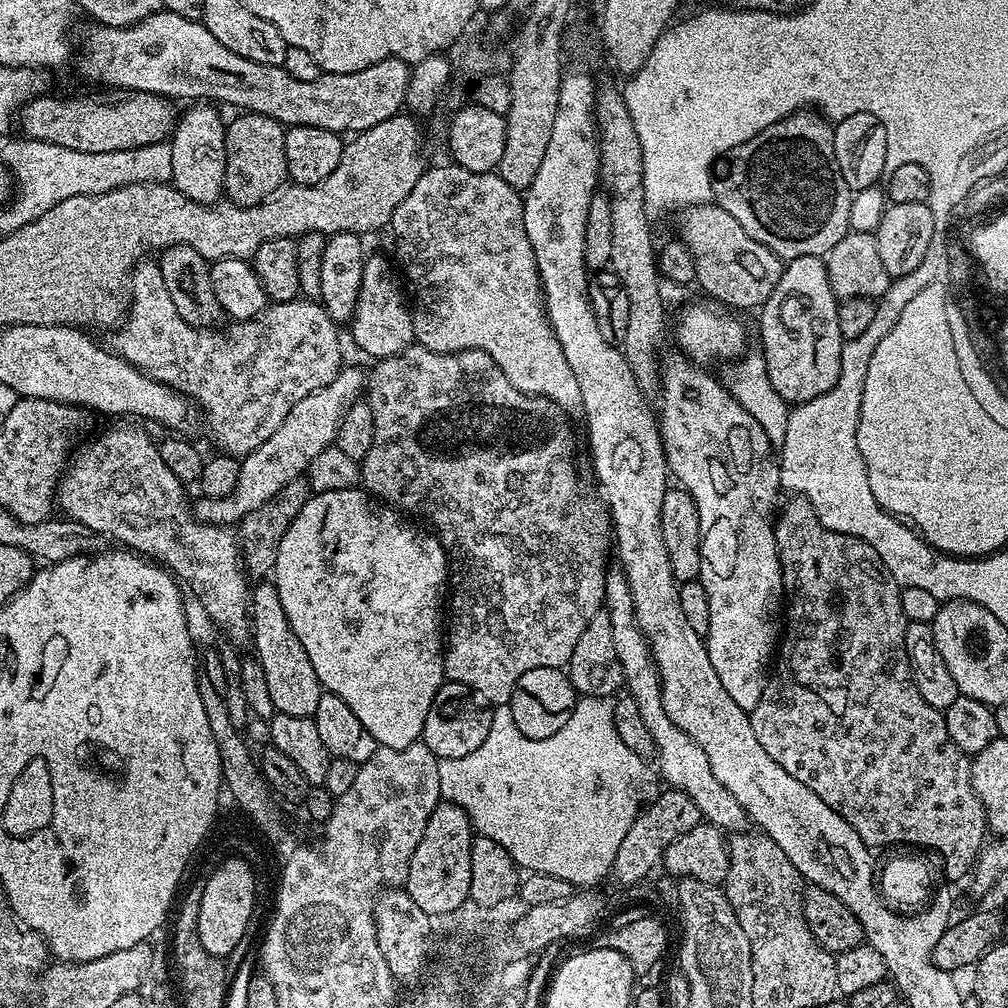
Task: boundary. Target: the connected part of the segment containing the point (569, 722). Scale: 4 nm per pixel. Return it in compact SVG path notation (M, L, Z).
M580 696L570 718L566 718L566 726L562 730L558 730L556 737L547 743L542 740L526 738L526 734L522 734L522 730L518 730L518 726L514 722L511 707L493 707L488 721L488 733L482 746L478 746L478 750L466 754L466 758L450 758L440 761L438 775L441 782L441 797L447 803L457 804L459 808L466 810L466 814L472 819L475 831L481 836L493 839L499 846L504 846L505 850L509 852L510 858L521 869L528 872L550 874L554 878L562 878L566 882L570 882L573 886L596 886L603 876L607 877L611 873L612 863L618 854L618 846L622 846L622 838L626 838L630 826L634 826L637 816L640 815L645 805L655 800L662 791L662 780L657 769L653 765L651 768L648 765L651 763L645 757L634 754L634 750L630 750L630 746L626 746L626 742L622 742L622 738L618 738L612 706L613 701L607 696Z

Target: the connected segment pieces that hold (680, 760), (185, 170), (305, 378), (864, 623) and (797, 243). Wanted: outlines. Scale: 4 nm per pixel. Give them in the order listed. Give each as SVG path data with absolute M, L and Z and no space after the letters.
M609 571L604 591L604 608L610 618L610 626L614 626L614 648L618 650L618 660L622 662L624 688L627 695L634 698L638 714L642 714L642 722L646 722L646 730L650 730L650 736L654 738L655 759L660 760L658 772L663 783L668 788L677 788L694 798L694 804L698 806L701 817L707 823L714 824L721 830L743 829L746 817L742 806L738 806L738 802L734 802L734 794L730 794L730 790L726 790L726 786L722 786L722 782L714 778L714 770L710 770L710 761L702 751L702 746L698 746L698 742L694 742L694 738L690 738L686 730L678 730L678 726L670 722L670 714L666 714L660 671L656 669L648 639L644 637L636 621L634 598L623 571Z
M208 102L193 103L185 114L179 117L172 129L170 143L170 166L172 167L171 185L186 198L203 204L217 203L225 195L226 182L226 127L225 117L215 112L217 109Z
M145 258L141 260L132 270L130 277L130 307L126 313L124 323L115 329L114 335L116 337L110 341L110 347L112 351L117 352L126 362L130 362L135 368L142 370L150 378L170 386L176 392L187 396L189 400L197 405L204 404L204 412L202 408L203 419L204 416L208 419L208 428L212 431L212 440L220 447L217 449L221 453L243 458L249 456L254 450L258 450L258 446L262 446L262 442L266 442L266 438L270 438L270 434L274 434L274 430L278 430L278 426L282 426L282 418L286 418L286 414L290 414L290 410L294 410L294 406L298 406L298 402L302 402L302 398L306 398L306 394L314 394L314 390L334 382L334 378L340 373L340 369L345 363L344 348L340 345L341 329L330 318L330 314L326 314L324 305L315 299L297 298L281 304L269 303L268 307L256 315L253 320L237 320L229 323L230 326L225 332L216 332L220 330L213 330L212 328L195 328L190 326L190 322L183 320L174 310L174 301L170 299L170 294L166 291L166 282L162 282L162 270L159 263L155 259L151 259Z
M802 494L793 495L783 501L778 515L775 517L776 549L780 555L780 569L784 572L784 596L786 597L786 623L782 628L782 639L778 644L778 655L774 667L762 690L762 698L758 698L758 706L750 714L754 734L758 734L758 742L762 742L766 754L786 770L802 786L810 786L826 806L830 806L862 838L862 842L873 850L890 846L915 846L920 850L931 850L944 859L943 875L952 880L960 880L973 871L982 849L985 847L984 836L988 832L988 819L984 813L984 803L972 785L972 761L954 742L950 742L950 734L946 730L944 713L941 709L930 706L922 694L918 694L918 686L912 677L910 658L906 654L906 626L908 620L902 614L902 598L900 585L896 579L884 569L882 558L878 558L878 550L862 538L854 538L850 534L838 534L826 526L814 514L810 502Z
M801 110L774 122L774 126L766 126L766 130L762 130L758 134L754 134L754 138L742 142L742 146L734 146L734 150L730 150L725 156L719 156L712 166L712 200L719 204L722 210L726 210L726 214L730 214L730 218L734 218L734 222L738 222L738 226L742 226L742 230L746 230L746 234L750 234L750 238L762 242L762 246L766 246L775 256L779 256L785 262L803 256L827 257L828 251L834 246L838 246L838 242L842 242L842 238L852 227L850 206L854 193L850 186L846 186L846 178L842 178L842 170L838 170L838 158L834 154L833 127L833 121L819 111Z

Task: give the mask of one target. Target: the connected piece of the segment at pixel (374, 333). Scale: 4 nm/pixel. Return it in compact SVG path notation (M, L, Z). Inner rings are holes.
M372 255L365 259L358 306L356 307L356 313L352 316L350 325L353 342L366 355L372 356L371 358L393 356L402 350L413 347L414 344L412 310L407 303L404 305L406 292L402 287L402 280L394 267L393 261L389 260L384 256Z

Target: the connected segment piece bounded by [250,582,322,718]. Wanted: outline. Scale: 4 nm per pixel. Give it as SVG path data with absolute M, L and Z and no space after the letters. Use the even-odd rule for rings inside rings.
M260 582L250 592L250 644L256 647L254 658L266 674L266 687L270 690L270 702L274 702L276 712L294 714L297 718L315 717L318 710L318 698L321 694L318 674L314 674L314 662L306 655L306 646L298 642L290 618L278 598L275 583Z

